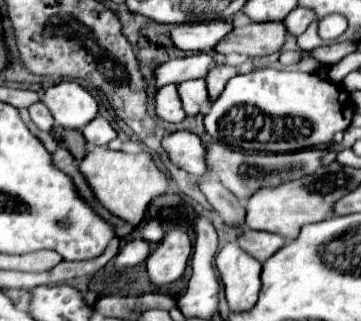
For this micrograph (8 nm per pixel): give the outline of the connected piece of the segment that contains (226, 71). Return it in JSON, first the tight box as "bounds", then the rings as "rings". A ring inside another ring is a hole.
{"bounds":[205,59,253,101],"rings":[[[247,59],[243,65],[237,65],[237,67],[231,67],[231,65],[217,65],[217,67],[213,67],[213,69],[209,71],[207,79],[205,79],[205,81],[207,81],[207,91],[209,91],[209,95],[211,95],[211,101],[217,99],[217,97],[223,93],[225,85],[227,85],[227,81],[229,81],[231,77],[241,75],[241,73],[249,73],[251,69],[253,69],[251,59]]]}

